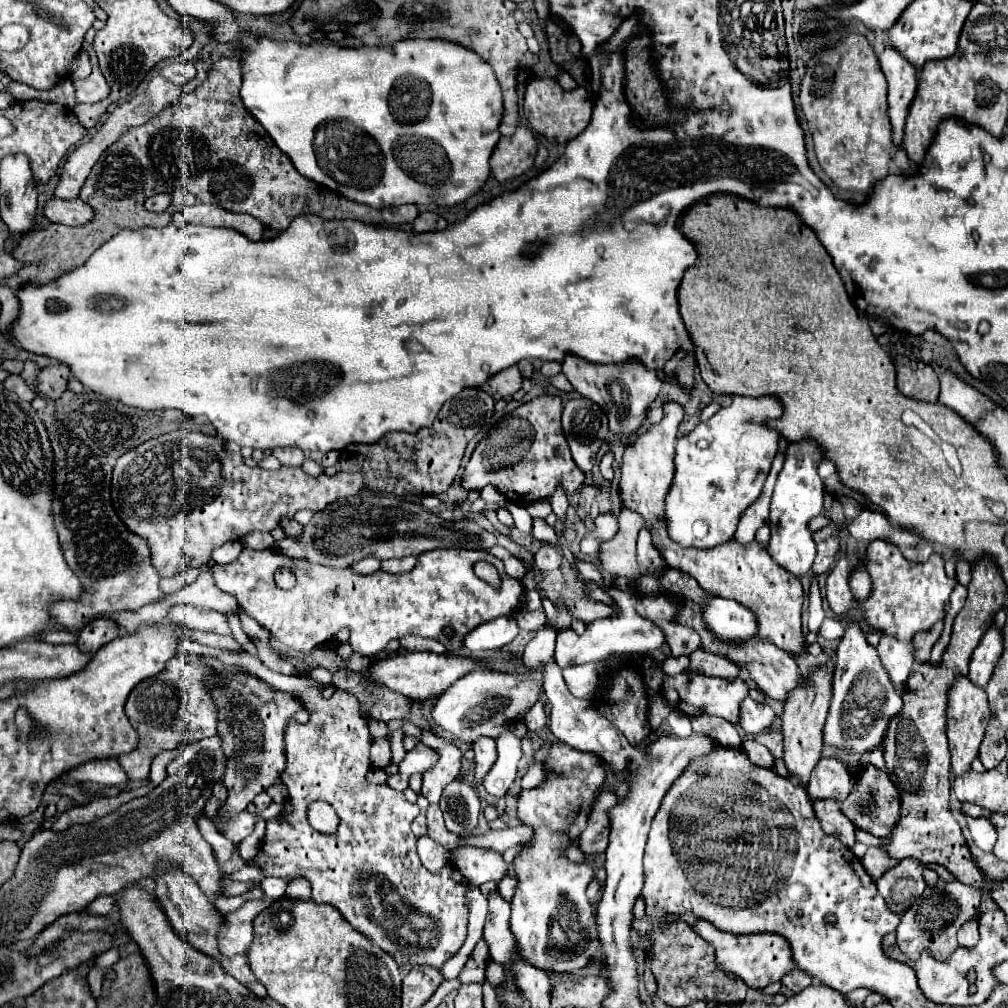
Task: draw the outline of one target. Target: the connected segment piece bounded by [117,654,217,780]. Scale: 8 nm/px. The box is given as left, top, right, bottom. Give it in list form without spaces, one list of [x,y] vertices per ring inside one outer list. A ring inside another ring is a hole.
[[[177,654],[165,664],[165,670],[141,680],[129,694],[125,714],[139,734],[139,744],[133,752],[121,754],[117,762],[127,772],[129,780],[147,780],[151,760],[165,750],[179,748],[199,738],[217,736],[217,710],[209,692],[203,688],[203,678],[211,674],[211,666],[197,654]]]

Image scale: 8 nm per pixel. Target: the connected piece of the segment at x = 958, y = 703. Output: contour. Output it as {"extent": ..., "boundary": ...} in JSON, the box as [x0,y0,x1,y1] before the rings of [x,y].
{"extent":[947,676,991,776],"boundary":[[[957,676],[953,686],[949,688],[949,704],[947,704],[947,738],[951,750],[951,772],[955,776],[969,770],[973,758],[977,758],[989,718],[991,710],[985,688],[979,688],[973,682],[969,682],[967,676]]]}

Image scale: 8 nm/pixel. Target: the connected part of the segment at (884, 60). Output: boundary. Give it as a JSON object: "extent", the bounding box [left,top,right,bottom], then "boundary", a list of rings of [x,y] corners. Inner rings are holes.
{"extent":[879,48,917,148],"boundary":[[[885,48],[885,52],[879,56],[879,64],[889,84],[887,102],[893,126],[893,146],[901,148],[909,106],[917,92],[917,68],[905,62],[905,58],[901,58],[901,54],[897,54],[893,48]]]}

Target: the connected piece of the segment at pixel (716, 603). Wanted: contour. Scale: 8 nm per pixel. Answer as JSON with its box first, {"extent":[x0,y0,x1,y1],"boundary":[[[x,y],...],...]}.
{"extent":[695,588,757,642],"boundary":[[[697,588],[695,602],[705,608],[705,624],[709,630],[715,630],[719,638],[727,642],[743,642],[757,634],[757,616],[747,606],[741,606],[735,600],[725,598],[707,598],[701,588]]]}

